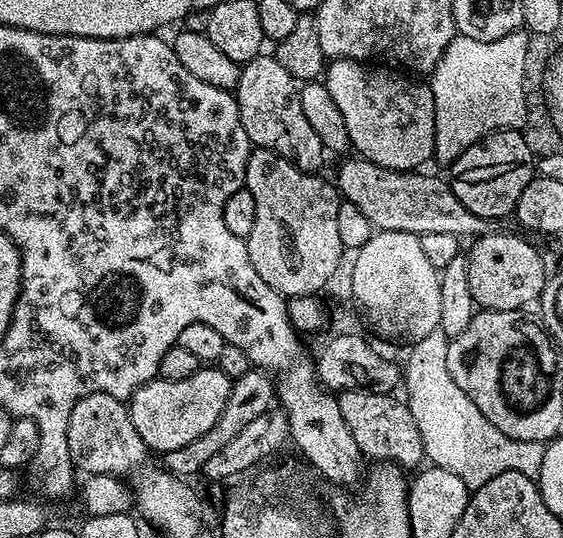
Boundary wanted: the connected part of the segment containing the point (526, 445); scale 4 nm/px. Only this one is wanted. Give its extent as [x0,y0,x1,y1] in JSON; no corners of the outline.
[402,330,544,491]

